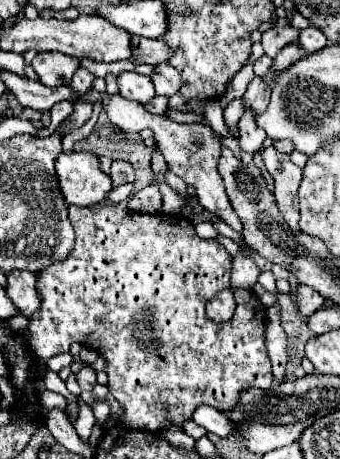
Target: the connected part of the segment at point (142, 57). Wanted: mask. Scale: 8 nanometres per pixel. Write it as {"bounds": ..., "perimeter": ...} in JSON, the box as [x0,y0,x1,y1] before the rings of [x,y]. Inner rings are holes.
{"bounds":[132,36,172,64],"perimeter":[[[132,36],[132,44],[134,44],[134,62],[138,64],[166,64],[170,60],[170,52],[172,48],[162,40],[150,40],[150,38],[140,38],[140,36]]]}

